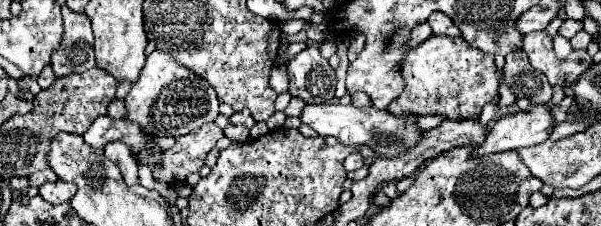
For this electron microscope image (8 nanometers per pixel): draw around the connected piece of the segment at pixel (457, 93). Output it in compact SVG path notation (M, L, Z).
M431 36L415 46L403 62L401 76L405 88L387 110L393 116L445 116L449 120L471 120L479 118L481 108L491 102L499 90L495 76L495 60L473 46L467 46L463 38Z

